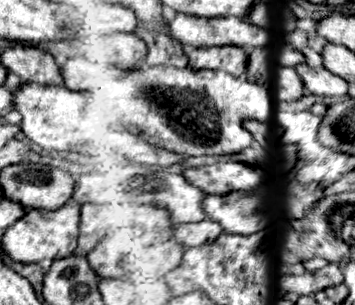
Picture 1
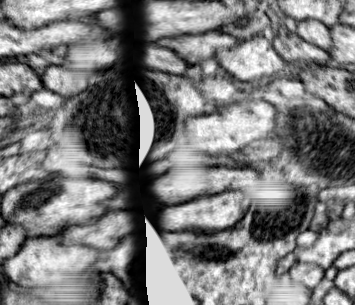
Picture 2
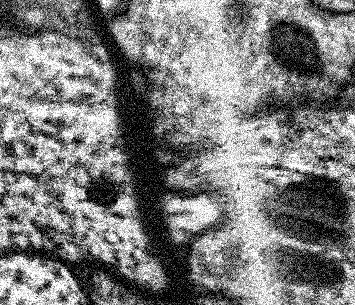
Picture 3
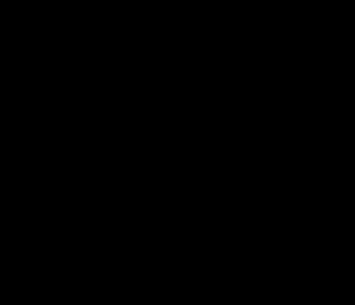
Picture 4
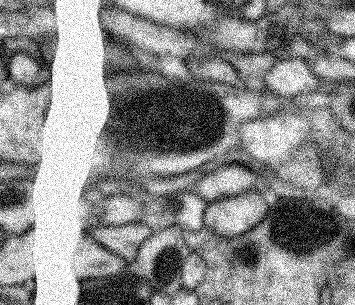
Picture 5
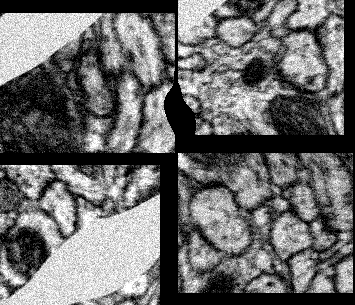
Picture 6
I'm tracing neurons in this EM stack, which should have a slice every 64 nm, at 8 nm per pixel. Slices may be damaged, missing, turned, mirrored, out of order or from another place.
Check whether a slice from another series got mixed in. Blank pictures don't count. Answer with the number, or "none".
3

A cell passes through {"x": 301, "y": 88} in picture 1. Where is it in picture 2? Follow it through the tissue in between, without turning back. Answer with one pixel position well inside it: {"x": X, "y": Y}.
{"x": 256, "y": 59}

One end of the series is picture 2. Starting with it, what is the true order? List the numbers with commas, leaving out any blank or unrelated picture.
2, 6, 5, 1

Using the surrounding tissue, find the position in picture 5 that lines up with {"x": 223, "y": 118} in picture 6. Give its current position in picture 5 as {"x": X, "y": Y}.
{"x": 301, "y": 301}

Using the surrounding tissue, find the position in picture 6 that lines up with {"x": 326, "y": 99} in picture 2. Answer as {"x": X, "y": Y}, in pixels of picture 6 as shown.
{"x": 256, "y": 280}

